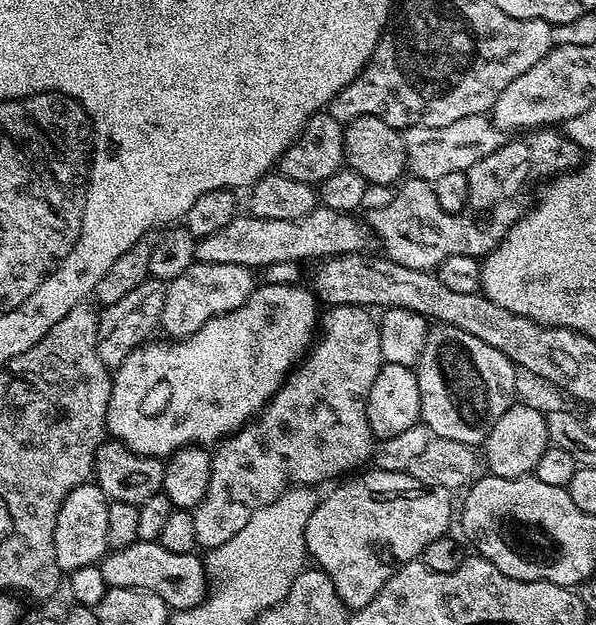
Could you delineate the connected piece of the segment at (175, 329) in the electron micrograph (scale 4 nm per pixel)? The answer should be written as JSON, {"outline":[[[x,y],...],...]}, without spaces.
{"outline":[[[194,262],[178,279],[168,280],[163,301],[160,330],[166,331],[170,340],[185,339],[194,335],[215,315],[226,315],[239,309],[255,290],[254,268],[243,265],[219,265],[218,263]]]}

